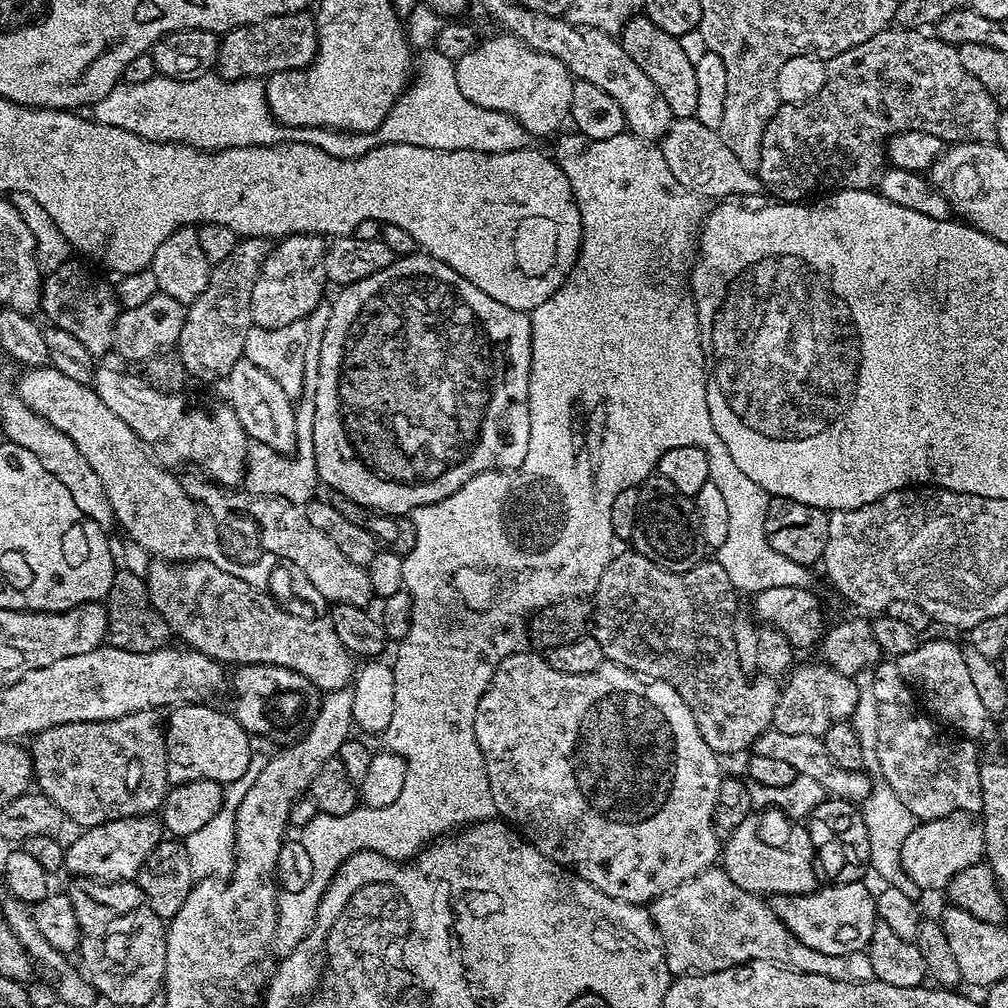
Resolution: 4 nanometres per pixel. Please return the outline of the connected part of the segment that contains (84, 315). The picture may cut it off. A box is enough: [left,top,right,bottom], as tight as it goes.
[40,262,122,358]

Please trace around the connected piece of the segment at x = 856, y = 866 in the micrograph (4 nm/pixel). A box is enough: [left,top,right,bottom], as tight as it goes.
[806,798,870,884]

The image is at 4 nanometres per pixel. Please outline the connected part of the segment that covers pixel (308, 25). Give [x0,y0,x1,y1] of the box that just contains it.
[215,11,316,80]

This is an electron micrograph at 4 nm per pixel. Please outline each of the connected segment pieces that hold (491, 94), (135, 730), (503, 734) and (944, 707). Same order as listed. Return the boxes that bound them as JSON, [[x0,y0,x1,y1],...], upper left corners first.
[[454,34,574,136],[30,710,170,820],[474,652,722,905],[894,640,990,736]]

